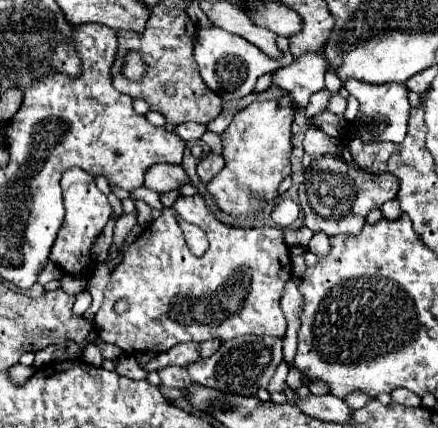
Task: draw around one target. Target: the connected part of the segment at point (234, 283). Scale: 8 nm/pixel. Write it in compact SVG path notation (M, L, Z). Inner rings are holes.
M201 194L181 196L173 206L163 208L161 216L155 218L143 234L127 246L123 262L111 272L109 284L105 288L105 300L95 314L95 328L103 342L111 342L121 350L135 352L165 352L181 342L205 342L213 338L231 340L243 334L259 336L285 336L285 316L281 312L279 300L285 282L291 278L291 256L283 242L283 230L273 226L263 228L235 228L219 222L211 212L209 204ZM179 218L197 224L205 230L209 238L209 250L205 256L197 258L185 244L183 232L179 228ZM127 300L129 308L123 314L115 312L115 304Z

